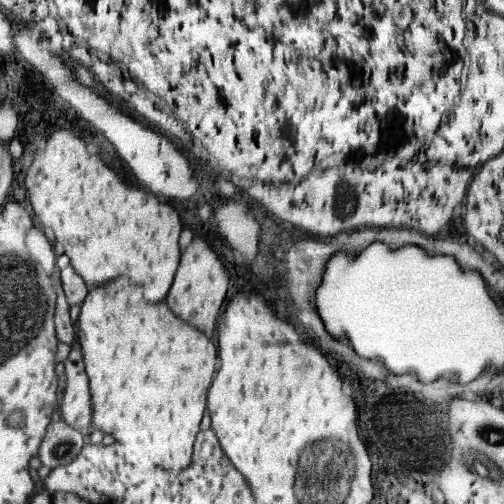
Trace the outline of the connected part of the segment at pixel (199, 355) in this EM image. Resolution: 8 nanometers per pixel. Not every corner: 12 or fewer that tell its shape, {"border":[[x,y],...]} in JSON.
{"border":[[144,286],[78,320],[93,430],[188,468],[216,348]]}

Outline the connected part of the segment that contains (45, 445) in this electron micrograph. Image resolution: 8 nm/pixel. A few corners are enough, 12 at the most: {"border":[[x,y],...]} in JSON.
{"border":[[63,419],[50,424],[37,457],[51,468],[84,450],[82,434]]}

